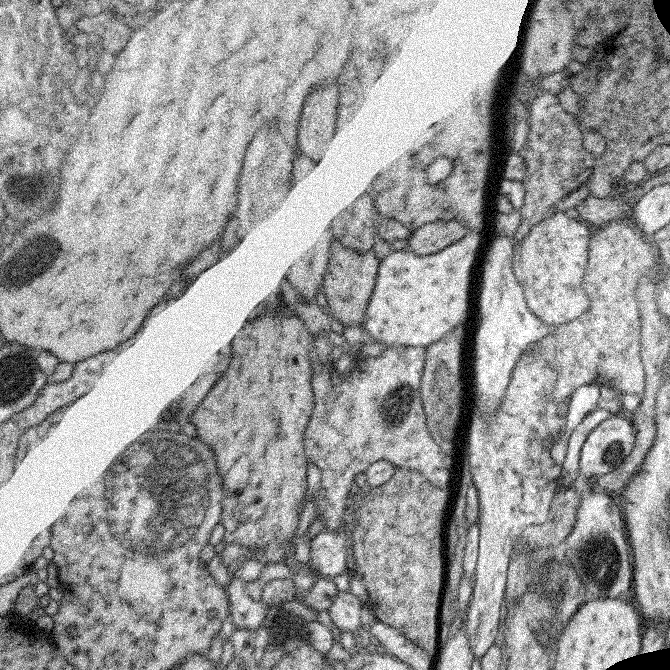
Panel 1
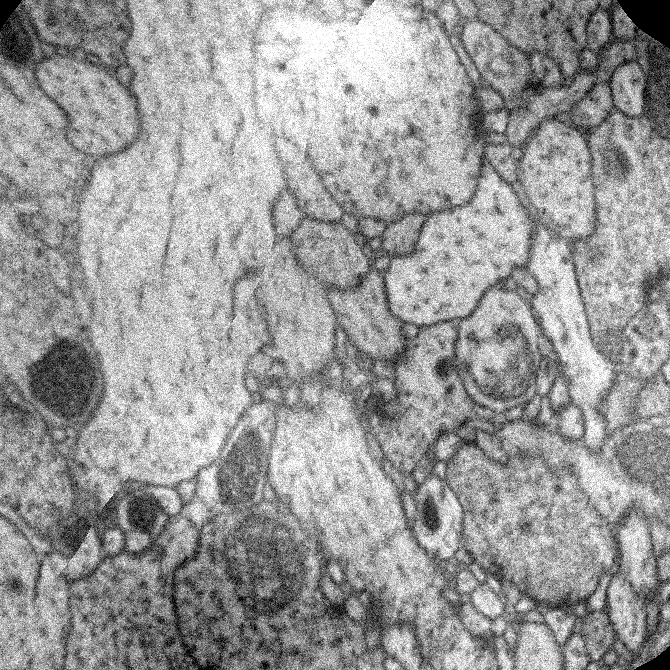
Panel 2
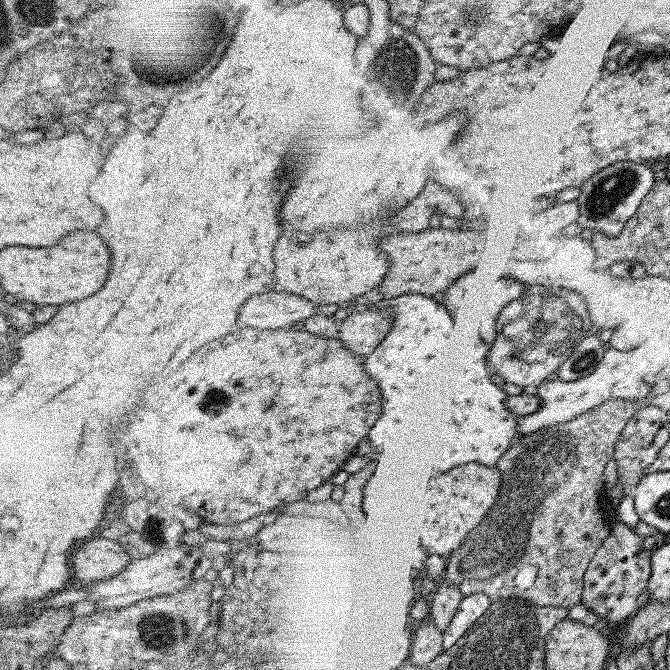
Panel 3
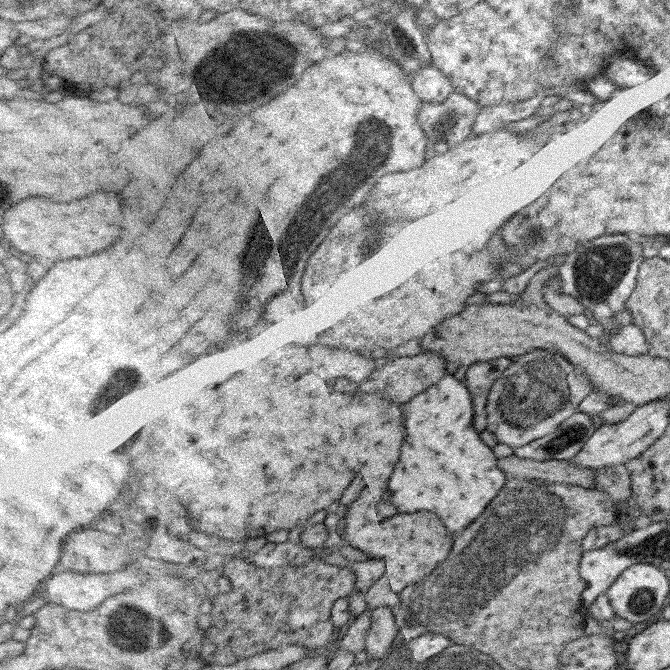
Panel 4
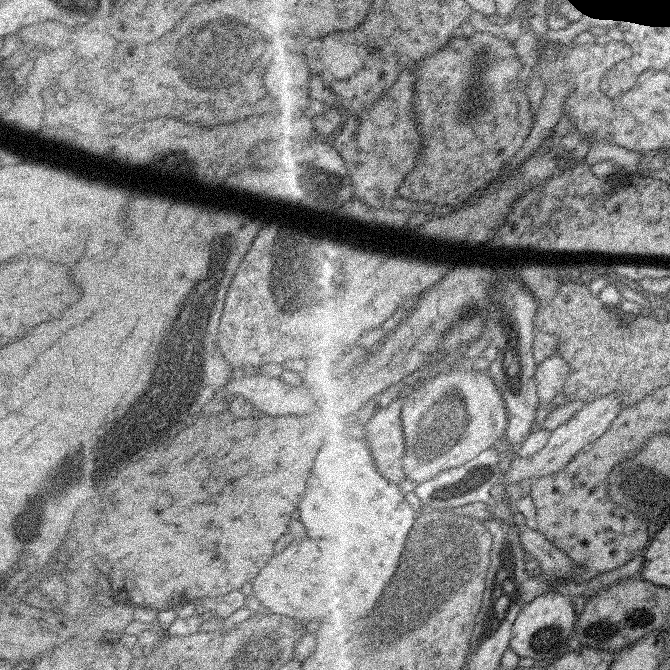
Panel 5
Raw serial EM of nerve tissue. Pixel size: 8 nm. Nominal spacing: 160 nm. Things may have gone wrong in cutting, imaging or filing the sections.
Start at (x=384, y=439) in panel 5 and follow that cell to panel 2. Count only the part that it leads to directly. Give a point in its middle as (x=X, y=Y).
(x=432, y=400)

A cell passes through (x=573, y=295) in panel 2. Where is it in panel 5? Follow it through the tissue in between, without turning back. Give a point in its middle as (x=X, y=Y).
(x=594, y=419)

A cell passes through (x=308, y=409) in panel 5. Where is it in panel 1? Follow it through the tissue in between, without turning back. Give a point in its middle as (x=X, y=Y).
(x=316, y=131)

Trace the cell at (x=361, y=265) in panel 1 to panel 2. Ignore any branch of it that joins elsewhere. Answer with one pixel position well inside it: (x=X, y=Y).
(x=375, y=330)

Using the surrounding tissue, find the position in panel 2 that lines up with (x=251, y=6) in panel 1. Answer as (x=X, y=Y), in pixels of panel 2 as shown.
(x=178, y=124)

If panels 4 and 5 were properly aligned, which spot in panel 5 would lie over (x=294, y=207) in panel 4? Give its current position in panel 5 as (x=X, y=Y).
(x=213, y=238)

